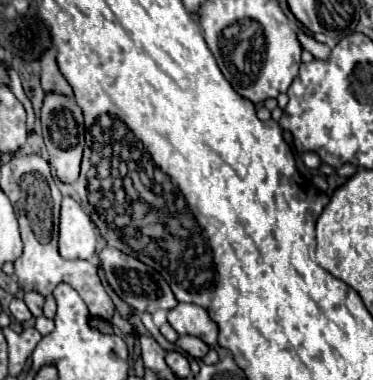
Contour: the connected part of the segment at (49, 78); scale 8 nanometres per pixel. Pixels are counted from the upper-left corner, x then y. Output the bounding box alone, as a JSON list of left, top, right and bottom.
[40,47,72,97]

